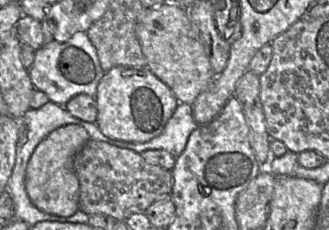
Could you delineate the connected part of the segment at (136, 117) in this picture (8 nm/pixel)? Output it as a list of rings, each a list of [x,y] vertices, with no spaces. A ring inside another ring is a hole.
[[[113,67],[100,80],[94,98],[100,131],[108,138],[125,142],[148,142],[158,136],[179,104],[172,90],[148,67]]]

